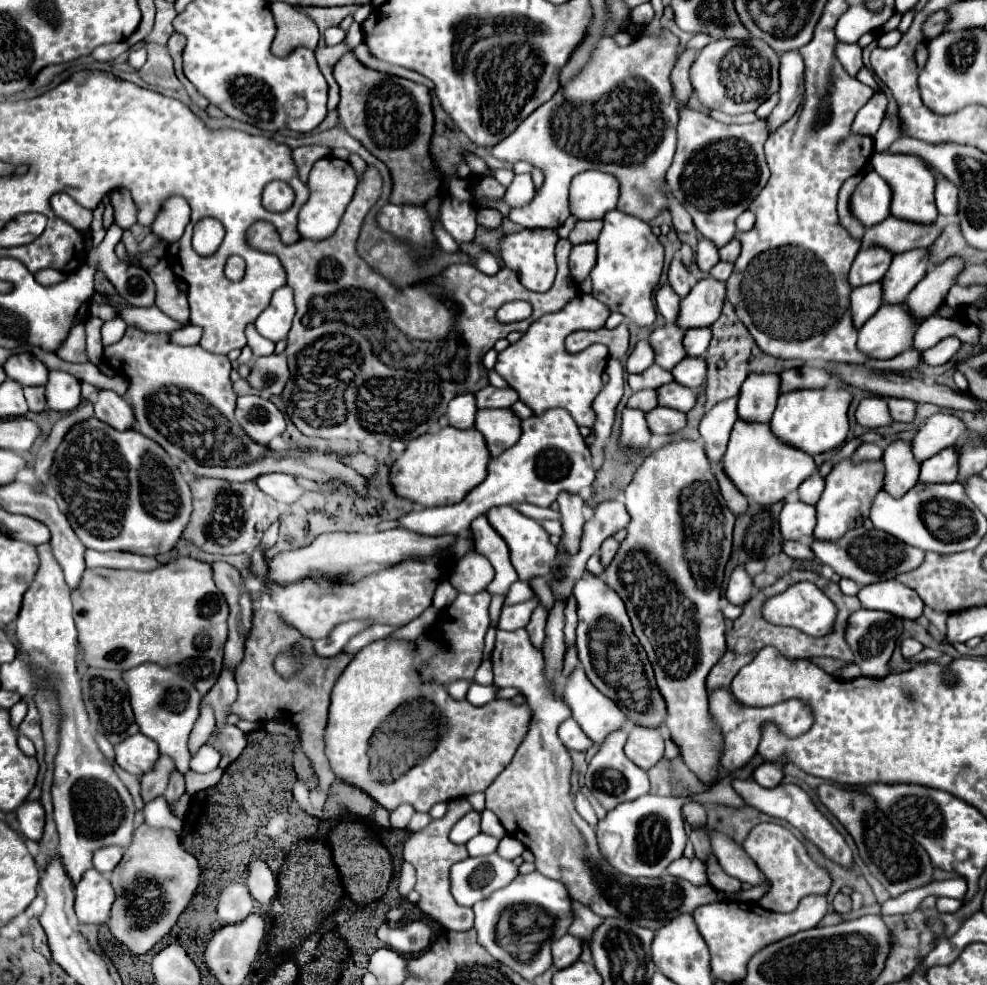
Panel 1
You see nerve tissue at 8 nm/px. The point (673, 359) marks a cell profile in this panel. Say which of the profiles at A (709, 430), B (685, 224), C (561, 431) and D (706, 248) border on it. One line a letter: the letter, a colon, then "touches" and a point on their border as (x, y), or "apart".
A: apart
B: apart
C: apart
D: apart

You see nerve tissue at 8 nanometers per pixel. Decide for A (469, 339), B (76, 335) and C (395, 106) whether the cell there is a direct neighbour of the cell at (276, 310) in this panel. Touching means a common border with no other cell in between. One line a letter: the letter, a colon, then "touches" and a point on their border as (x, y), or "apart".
A: touches (295, 308)
B: apart
C: apart

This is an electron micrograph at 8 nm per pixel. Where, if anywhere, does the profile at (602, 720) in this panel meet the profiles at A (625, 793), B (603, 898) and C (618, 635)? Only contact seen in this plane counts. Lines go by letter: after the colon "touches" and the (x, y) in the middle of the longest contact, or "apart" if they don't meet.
A: touches (611, 733)
B: touches (566, 702)
C: touches (603, 693)

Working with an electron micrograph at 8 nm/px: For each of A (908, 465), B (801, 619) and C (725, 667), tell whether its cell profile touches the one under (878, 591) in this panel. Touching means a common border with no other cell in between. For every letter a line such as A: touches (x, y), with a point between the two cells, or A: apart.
A: apart
B: apart
C: touches (859, 600)

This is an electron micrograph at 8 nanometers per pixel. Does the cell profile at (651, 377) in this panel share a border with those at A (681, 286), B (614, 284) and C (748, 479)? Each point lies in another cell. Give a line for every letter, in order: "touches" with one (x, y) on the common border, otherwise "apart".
A: apart
B: apart
C: apart

